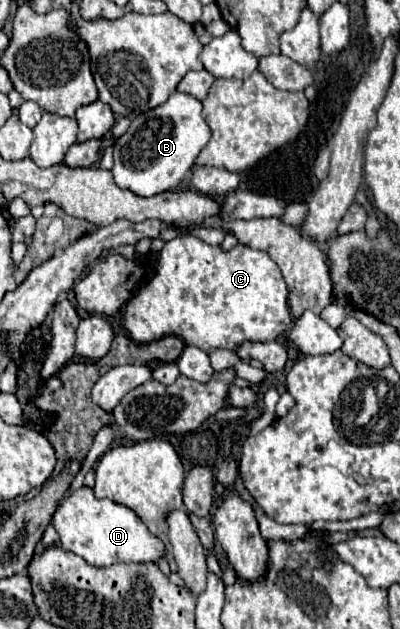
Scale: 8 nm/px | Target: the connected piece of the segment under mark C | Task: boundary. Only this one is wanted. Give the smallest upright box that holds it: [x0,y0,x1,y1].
[124,234,292,352]

